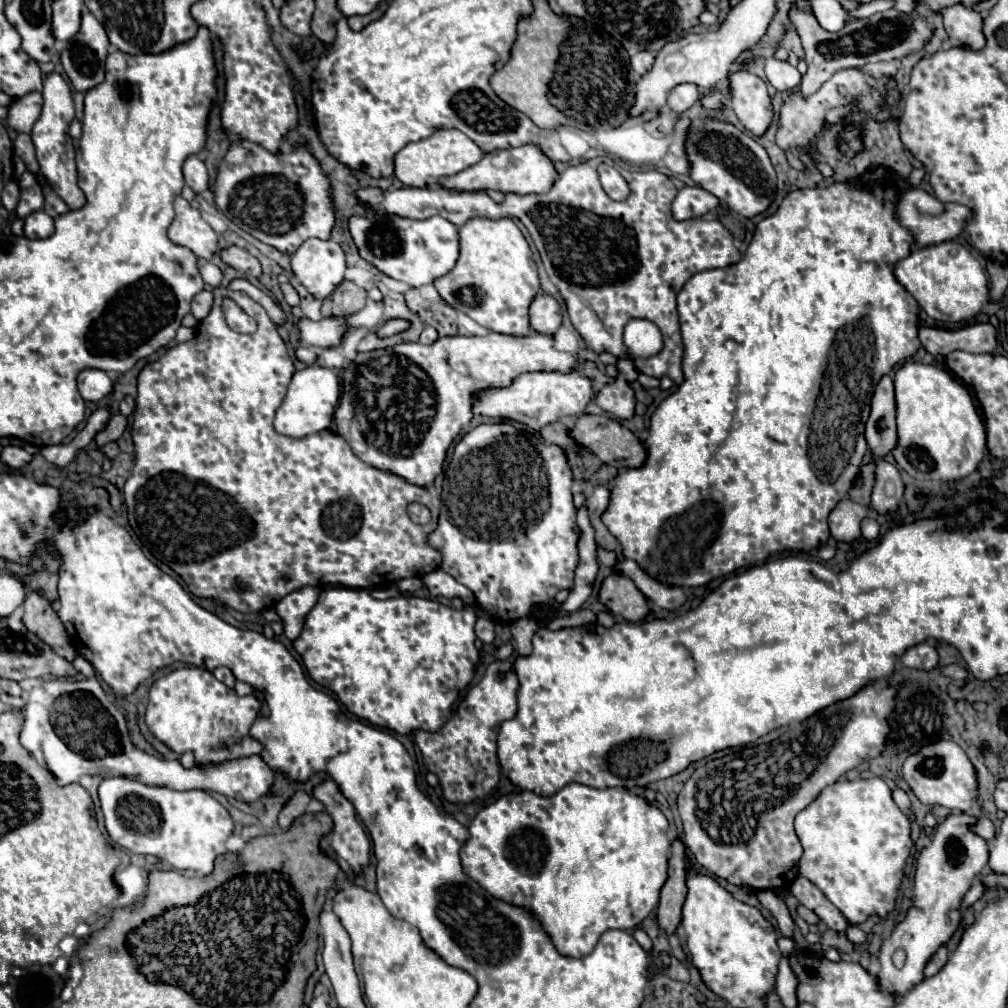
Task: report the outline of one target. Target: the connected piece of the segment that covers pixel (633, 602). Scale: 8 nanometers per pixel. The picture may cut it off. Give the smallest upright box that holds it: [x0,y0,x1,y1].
[598,572,648,622]

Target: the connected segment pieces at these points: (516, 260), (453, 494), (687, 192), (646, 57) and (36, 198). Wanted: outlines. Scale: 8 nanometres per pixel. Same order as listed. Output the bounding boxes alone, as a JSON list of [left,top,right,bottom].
[[434,218,540,336],[428,422,580,624],[672,186,718,220],[632,52,654,76],[16,172,44,220]]

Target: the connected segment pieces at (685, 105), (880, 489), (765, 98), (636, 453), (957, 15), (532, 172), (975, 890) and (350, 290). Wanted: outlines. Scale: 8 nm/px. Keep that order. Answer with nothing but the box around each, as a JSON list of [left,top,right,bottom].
[[668,84,700,114],[870,460,904,514],[728,68,772,136],[570,414,646,468],[942,4,986,50],[440,144,556,194],[962,880,984,910],[322,280,366,318]]

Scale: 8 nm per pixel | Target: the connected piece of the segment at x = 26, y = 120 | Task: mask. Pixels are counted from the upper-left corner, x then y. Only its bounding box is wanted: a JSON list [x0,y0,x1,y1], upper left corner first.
[8,92,44,132]

